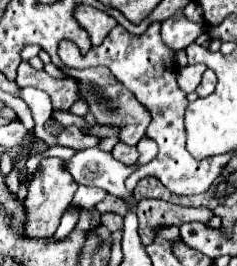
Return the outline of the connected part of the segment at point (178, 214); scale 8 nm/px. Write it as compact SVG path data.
M141 199L139 207L137 207L137 215L139 215L139 237L141 243L153 243L155 233L163 227L169 225L183 225L183 223L191 223L191 221L201 221L207 223L213 213L205 207L183 207L183 205L173 205L167 201L159 201L159 199Z

